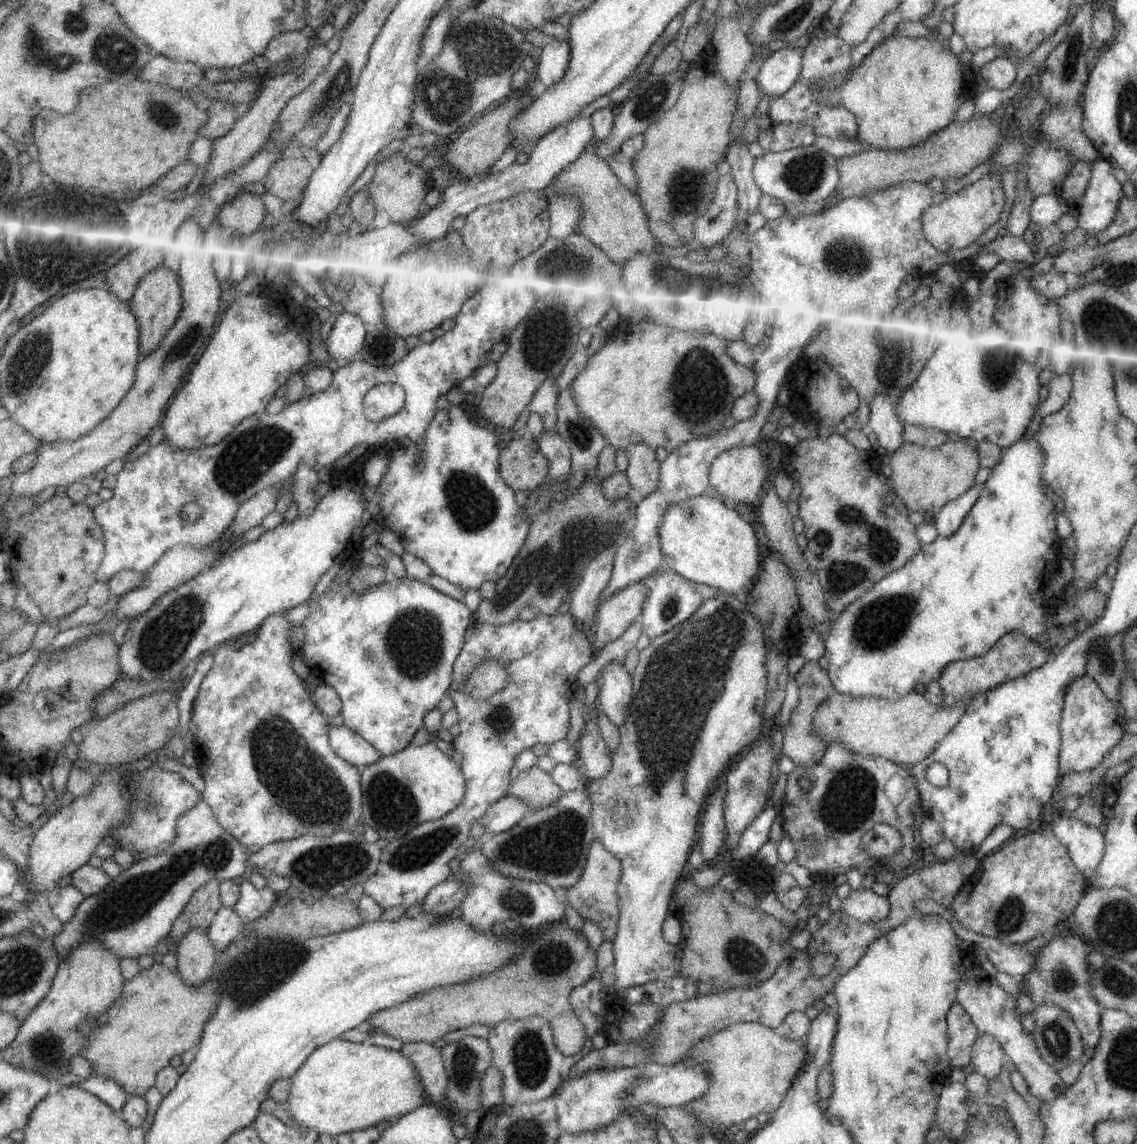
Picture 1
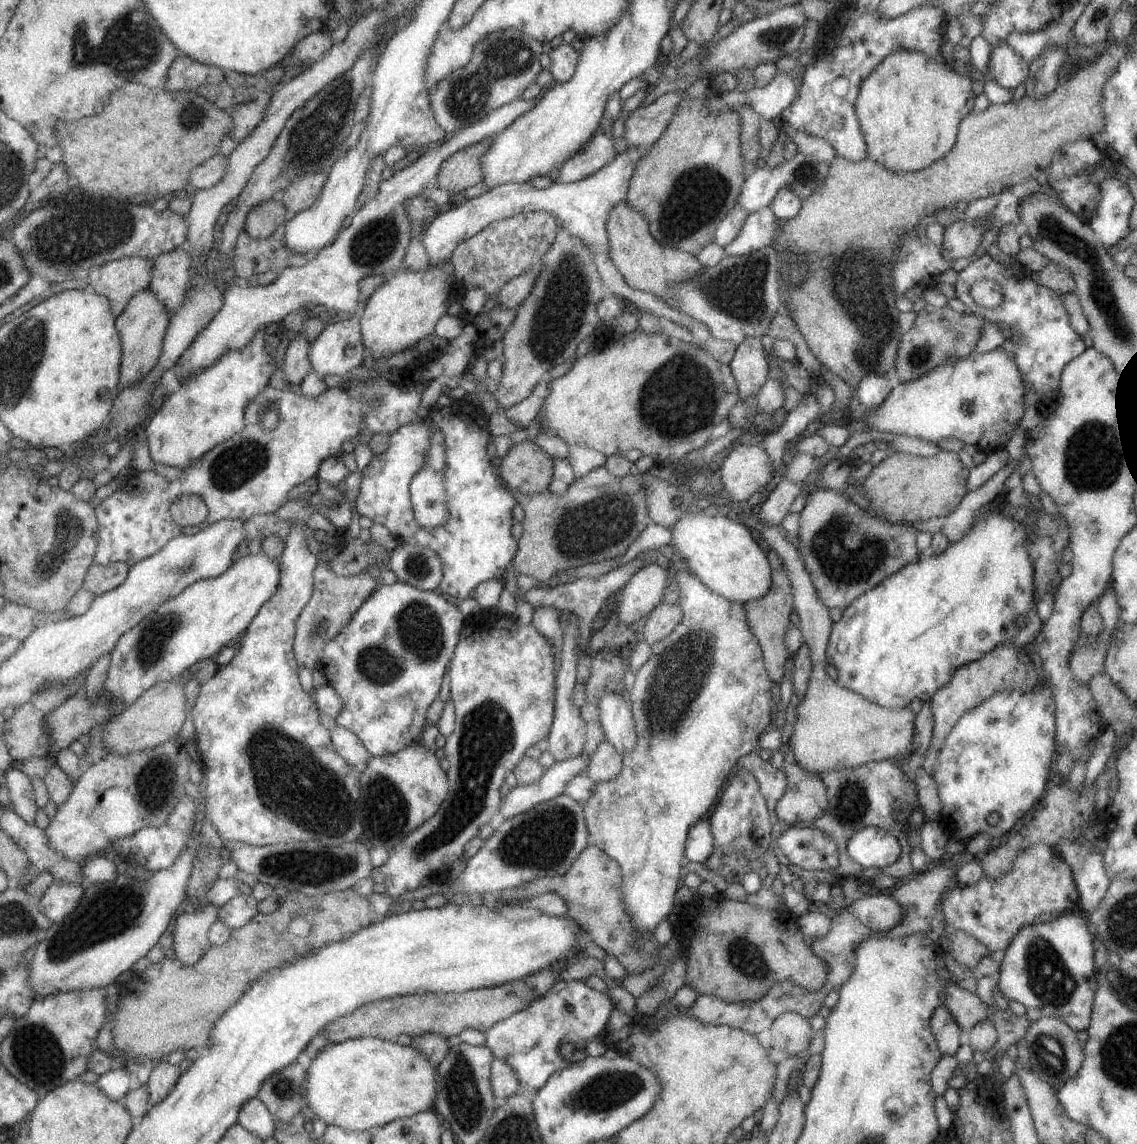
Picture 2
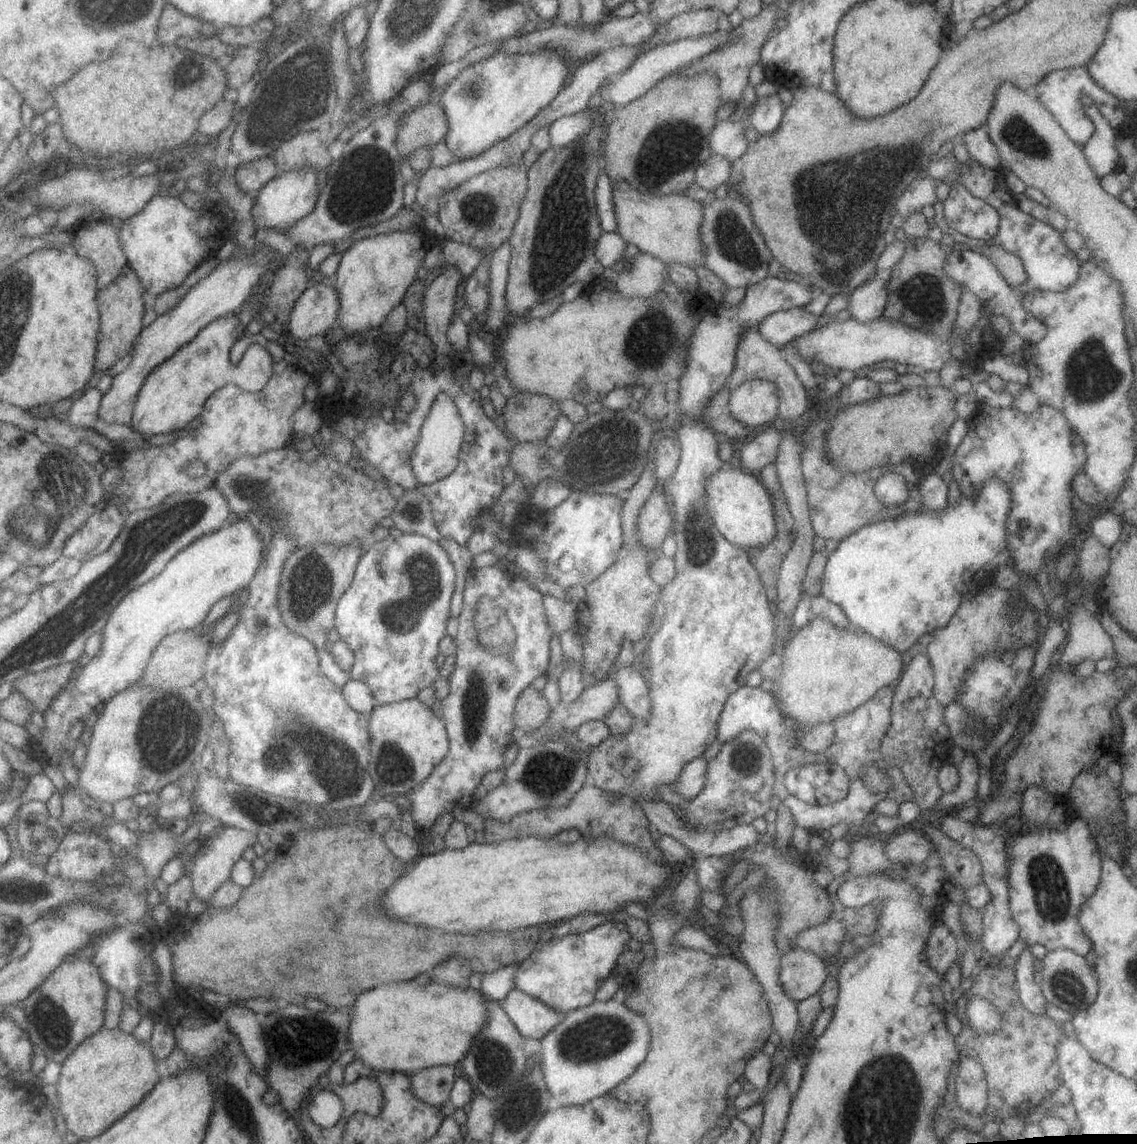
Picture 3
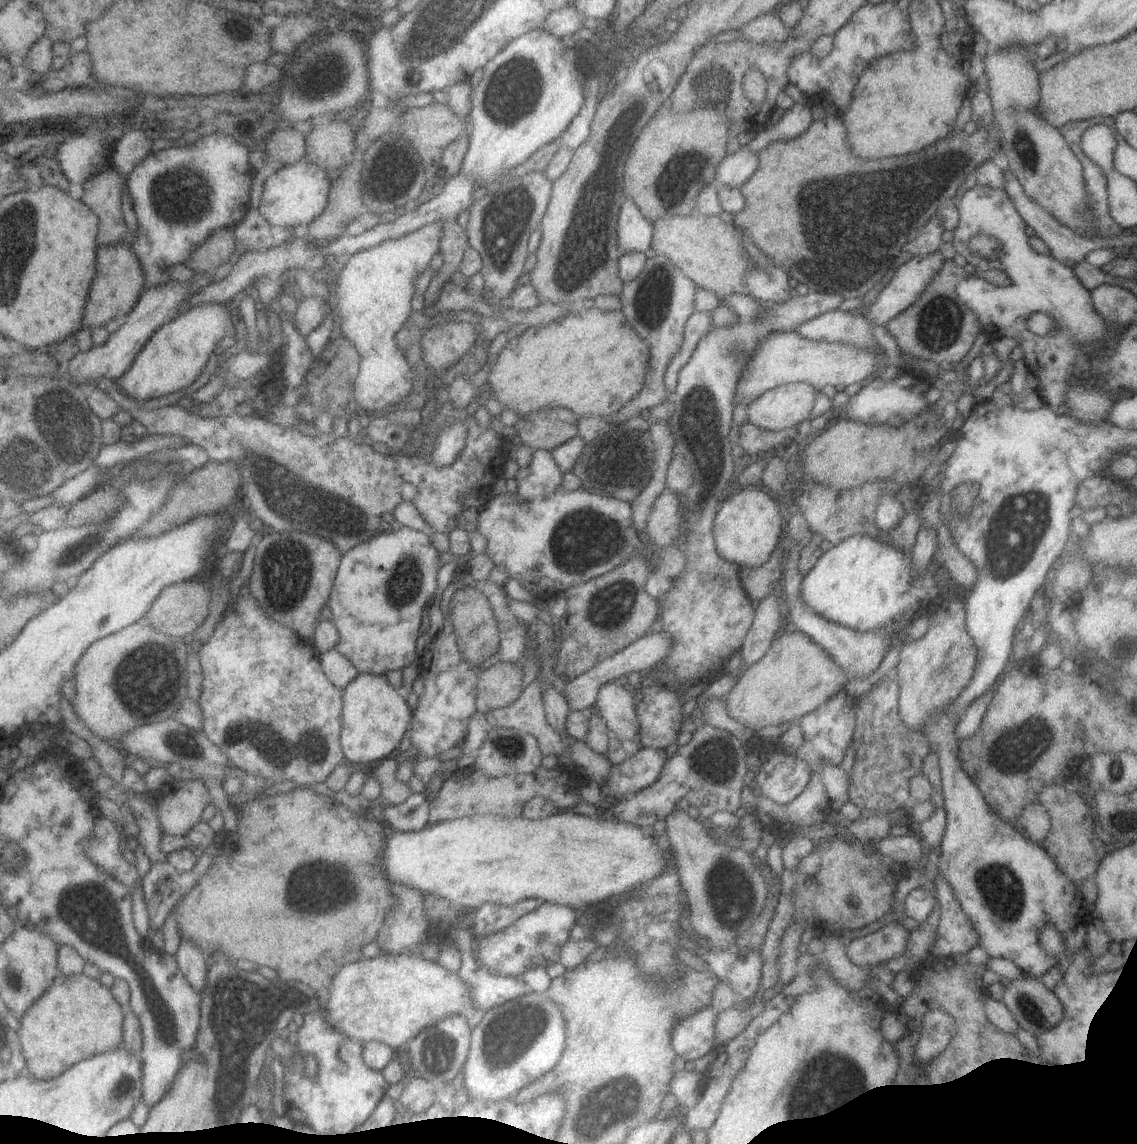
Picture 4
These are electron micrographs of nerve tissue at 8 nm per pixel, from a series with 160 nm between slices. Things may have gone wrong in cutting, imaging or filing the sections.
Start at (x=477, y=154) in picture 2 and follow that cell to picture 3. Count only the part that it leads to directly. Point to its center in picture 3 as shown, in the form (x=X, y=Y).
(x=424, y=127)

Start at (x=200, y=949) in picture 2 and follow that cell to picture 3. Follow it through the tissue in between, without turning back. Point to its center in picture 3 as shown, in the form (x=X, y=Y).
(x=213, y=867)

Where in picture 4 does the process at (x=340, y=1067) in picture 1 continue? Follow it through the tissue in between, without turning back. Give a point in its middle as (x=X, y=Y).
(x=391, y=999)

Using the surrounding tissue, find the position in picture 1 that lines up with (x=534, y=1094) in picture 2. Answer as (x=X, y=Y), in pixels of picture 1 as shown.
(x=541, y=1095)

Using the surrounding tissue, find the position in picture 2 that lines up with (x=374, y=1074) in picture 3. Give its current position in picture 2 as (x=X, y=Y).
(x=359, y=1128)

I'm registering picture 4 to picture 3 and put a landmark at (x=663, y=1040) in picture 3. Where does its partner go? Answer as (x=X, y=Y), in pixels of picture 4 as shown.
(x=599, y=1017)

